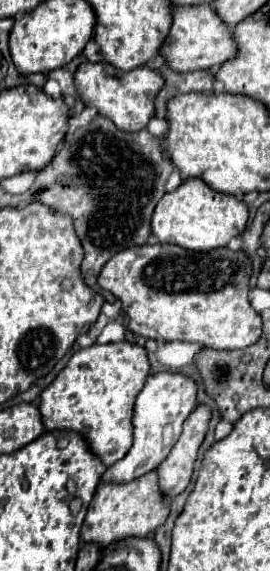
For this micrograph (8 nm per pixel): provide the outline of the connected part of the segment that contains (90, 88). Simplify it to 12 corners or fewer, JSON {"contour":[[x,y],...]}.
{"contour":[[84,61],[76,87],[86,107],[122,131],[154,115],[162,75]]}

